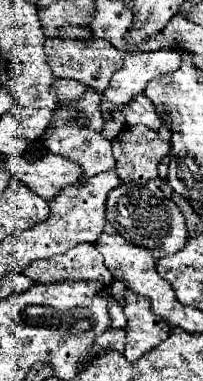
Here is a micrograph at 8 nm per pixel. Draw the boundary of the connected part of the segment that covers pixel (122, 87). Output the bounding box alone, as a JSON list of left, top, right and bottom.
[102,49,182,139]

